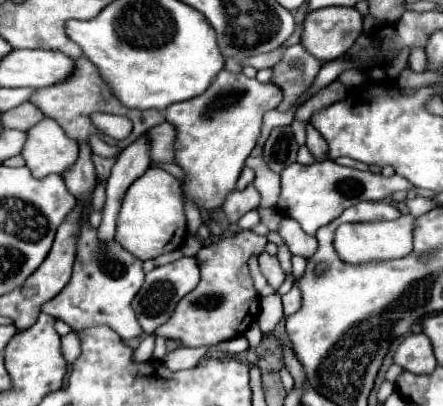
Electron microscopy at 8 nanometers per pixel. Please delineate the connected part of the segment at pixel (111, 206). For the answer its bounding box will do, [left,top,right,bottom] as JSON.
[98,134,152,238]

